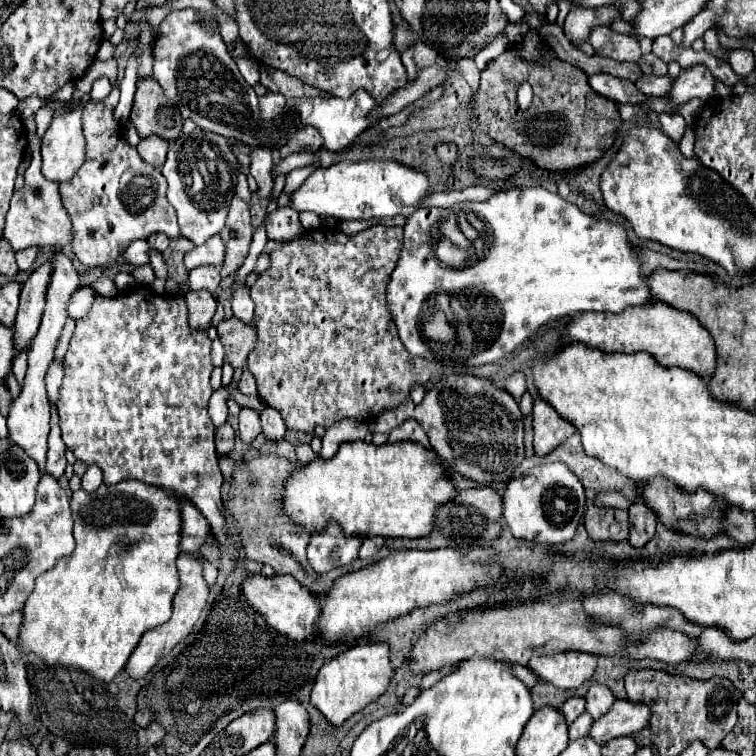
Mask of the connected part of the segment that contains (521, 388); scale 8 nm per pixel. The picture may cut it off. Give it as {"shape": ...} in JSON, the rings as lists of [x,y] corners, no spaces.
{"shape":[[[515,372],[513,376],[509,376],[509,378],[503,382],[503,388],[513,396],[515,402],[519,402],[521,396],[525,394],[525,390],[527,390],[525,374],[523,374],[523,372]]]}

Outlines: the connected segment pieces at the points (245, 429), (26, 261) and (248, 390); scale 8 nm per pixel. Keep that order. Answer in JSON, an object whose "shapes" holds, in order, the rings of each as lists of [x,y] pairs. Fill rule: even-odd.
{"shapes":[[[[241,408],[239,412],[239,438],[245,444],[251,444],[259,432],[261,432],[261,422],[259,422],[259,412],[253,408]]],[[[31,246],[31,248],[25,248],[25,250],[19,250],[17,252],[17,264],[19,264],[19,270],[29,270],[33,266],[33,260],[37,256],[39,248],[37,246]]],[[[243,370],[243,376],[239,380],[239,390],[247,396],[257,396],[257,386],[255,386],[255,378],[251,376],[249,370]]]]}

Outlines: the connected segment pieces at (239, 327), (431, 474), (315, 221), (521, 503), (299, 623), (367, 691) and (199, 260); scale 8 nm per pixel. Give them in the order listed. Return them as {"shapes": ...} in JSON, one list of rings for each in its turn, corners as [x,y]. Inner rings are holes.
{"shapes":[[[[231,318],[217,326],[217,334],[225,346],[225,362],[233,364],[233,368],[243,368],[251,346],[255,346],[255,328],[243,326],[237,318]]],[[[343,442],[339,452],[323,460],[315,456],[309,464],[293,468],[283,486],[281,512],[295,526],[307,532],[321,532],[331,522],[337,522],[347,536],[383,536],[383,538],[421,538],[427,536],[435,522],[435,508],[455,496],[451,480],[445,476],[445,468],[433,450],[425,450],[417,442],[397,444],[365,444],[365,442]]],[[[300,212],[299,218],[305,230],[316,230],[322,226],[321,218],[313,212]]],[[[541,464],[507,484],[503,492],[503,518],[515,538],[561,544],[573,538],[577,524],[585,512],[585,504],[585,488],[565,464]]],[[[249,574],[241,584],[241,596],[257,614],[265,616],[267,624],[275,628],[279,634],[291,640],[307,640],[315,636],[315,620],[319,618],[321,604],[293,576],[269,578],[263,574]]],[[[367,642],[355,644],[345,652],[337,654],[333,660],[323,664],[315,678],[315,686],[311,692],[311,704],[335,726],[343,724],[349,716],[365,708],[369,702],[377,700],[393,678],[393,670],[389,664],[389,646],[383,642]]],[[[215,234],[203,246],[197,246],[185,254],[185,268],[193,270],[199,266],[207,266],[207,264],[221,264],[223,256],[225,256],[225,244],[221,236]]]]}

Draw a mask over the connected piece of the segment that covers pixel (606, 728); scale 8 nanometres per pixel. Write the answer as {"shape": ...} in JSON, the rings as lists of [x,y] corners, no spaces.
{"shape":[[[615,700],[611,712],[595,720],[591,728],[591,738],[597,744],[605,744],[619,736],[635,736],[649,726],[651,710],[647,704],[635,704],[631,700]]]}

